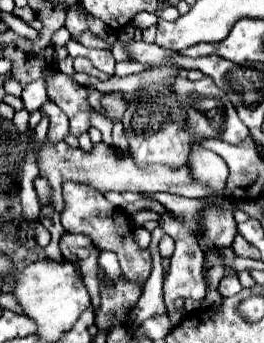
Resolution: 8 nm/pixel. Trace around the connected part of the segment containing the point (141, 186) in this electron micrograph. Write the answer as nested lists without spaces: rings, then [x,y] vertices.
[[[45,142],[39,150],[39,170],[41,176],[45,176],[51,182],[53,194],[51,194],[51,204],[57,210],[63,210],[63,196],[61,196],[61,184],[67,180],[73,182],[83,182],[89,186],[95,186],[95,190],[99,192],[107,192],[107,190],[117,190],[117,192],[171,192],[177,196],[187,196],[187,198],[205,198],[209,194],[213,194],[207,186],[199,184],[193,180],[189,164],[183,164],[179,168],[171,168],[171,166],[147,166],[147,168],[139,168],[131,154],[119,154],[115,148],[99,142],[95,144],[93,152],[83,152],[79,148],[69,148],[65,142],[59,144],[49,144]]]

